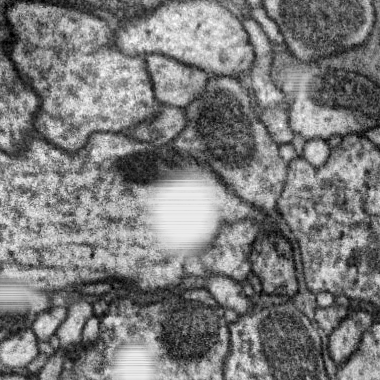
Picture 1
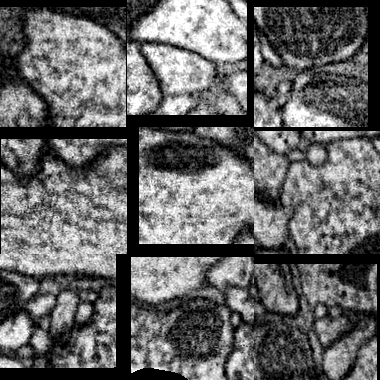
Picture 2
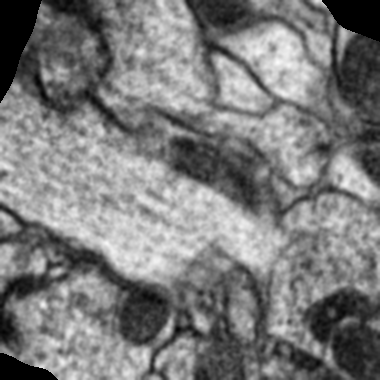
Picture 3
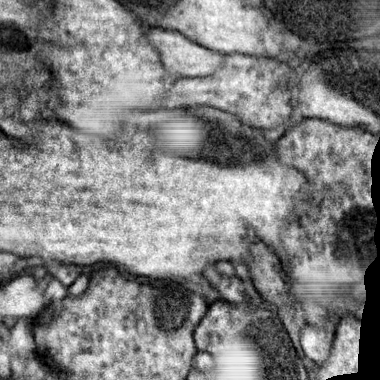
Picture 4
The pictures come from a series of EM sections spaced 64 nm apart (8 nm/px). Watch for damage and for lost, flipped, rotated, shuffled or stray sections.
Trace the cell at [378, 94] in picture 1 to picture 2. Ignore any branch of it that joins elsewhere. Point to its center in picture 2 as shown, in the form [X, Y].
[322, 108]

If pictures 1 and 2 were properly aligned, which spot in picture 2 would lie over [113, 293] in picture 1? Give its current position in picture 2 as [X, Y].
[102, 280]

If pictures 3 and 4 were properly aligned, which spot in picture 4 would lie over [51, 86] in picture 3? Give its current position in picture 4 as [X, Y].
[4, 119]

